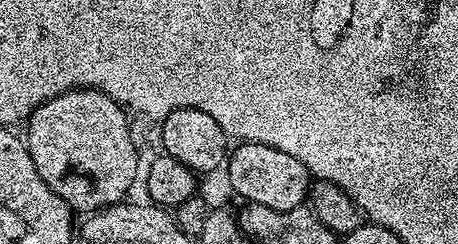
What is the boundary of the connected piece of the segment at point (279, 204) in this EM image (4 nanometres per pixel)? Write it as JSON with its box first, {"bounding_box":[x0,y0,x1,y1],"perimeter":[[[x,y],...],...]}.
{"bounding_box":[224,142,312,212],"perimeter":[[[238,142],[235,147],[229,151],[224,171],[231,188],[243,198],[243,203],[264,204],[264,208],[288,212],[307,201],[312,175],[296,156],[288,156],[288,152],[280,152],[280,148],[255,142]]]}

